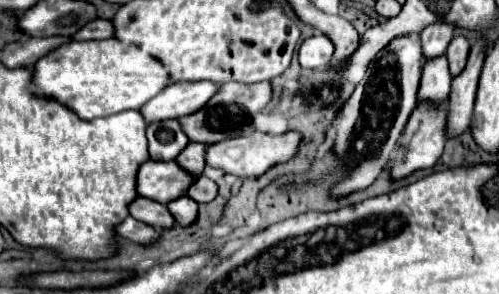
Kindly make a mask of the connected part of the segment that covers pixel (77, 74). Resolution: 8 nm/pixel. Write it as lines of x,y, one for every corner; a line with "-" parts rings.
111,37
101,41
71,41
39,59
35,63
33,93
63,101
87,121
109,117
125,109
141,109
169,87
169,83
171,79
157,57
135,43

